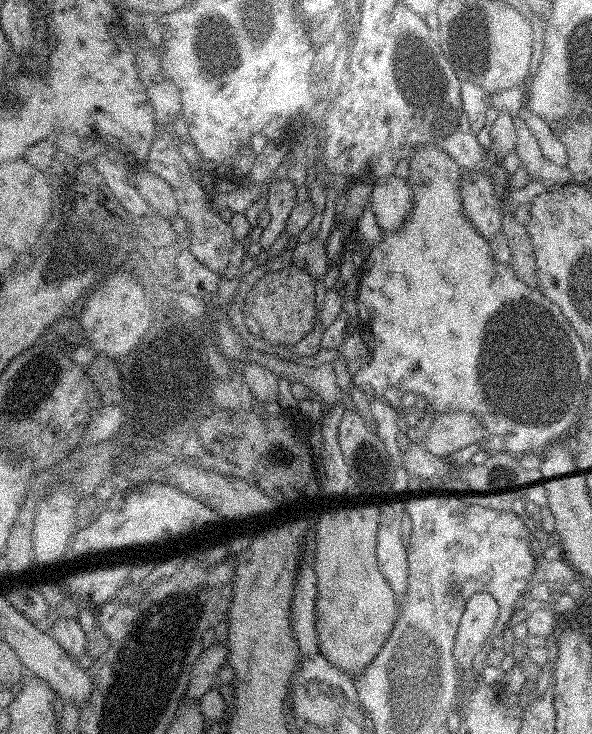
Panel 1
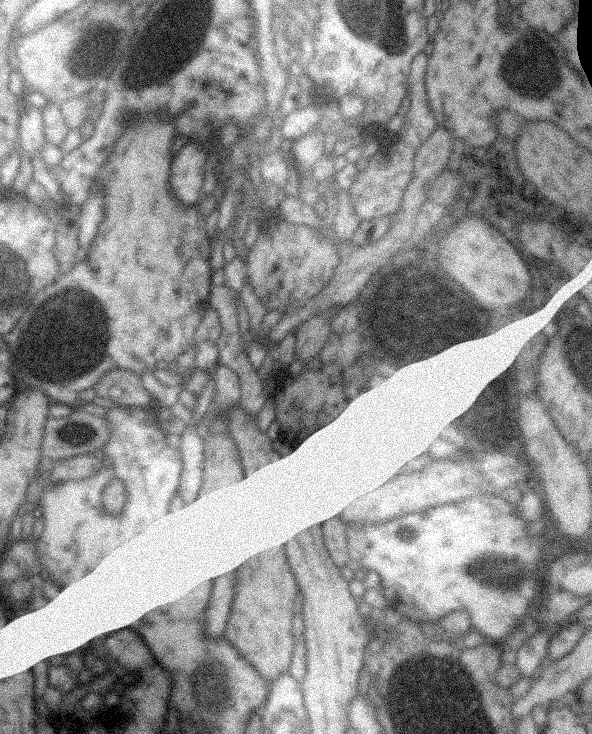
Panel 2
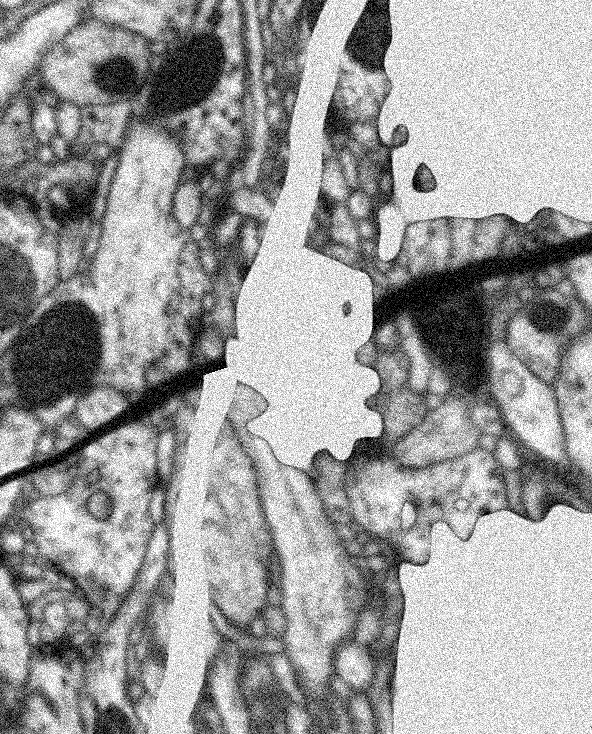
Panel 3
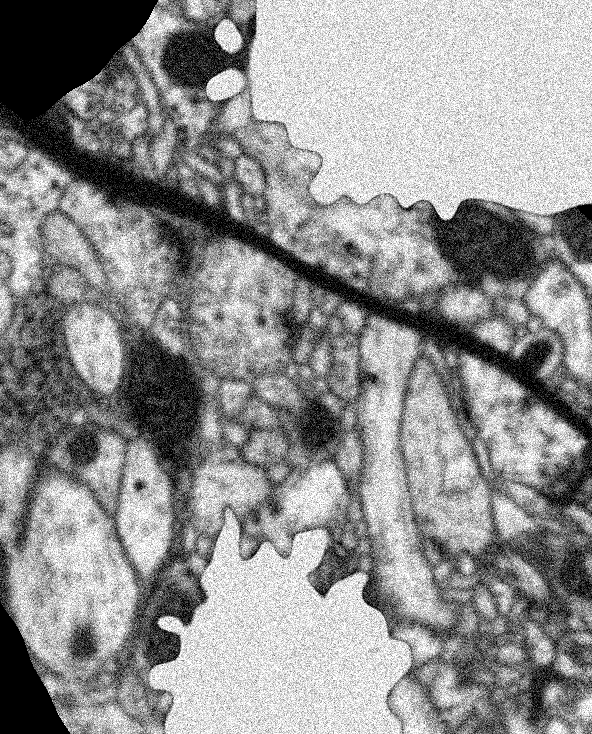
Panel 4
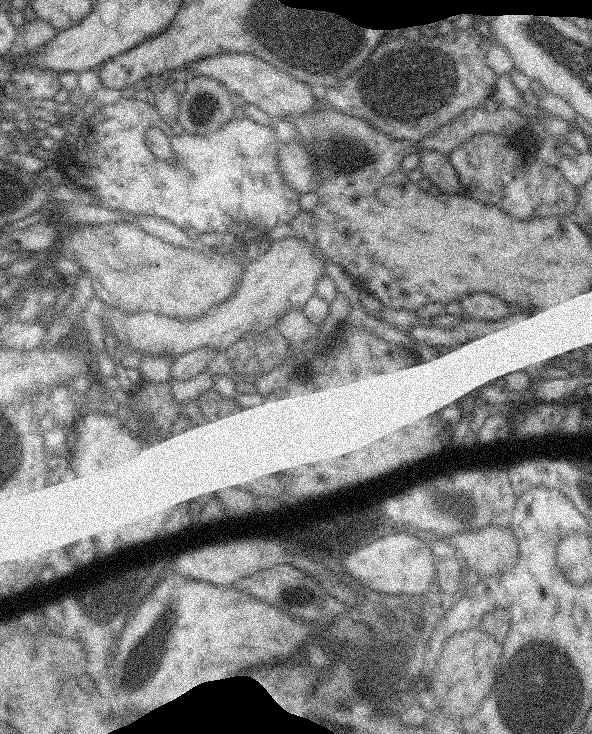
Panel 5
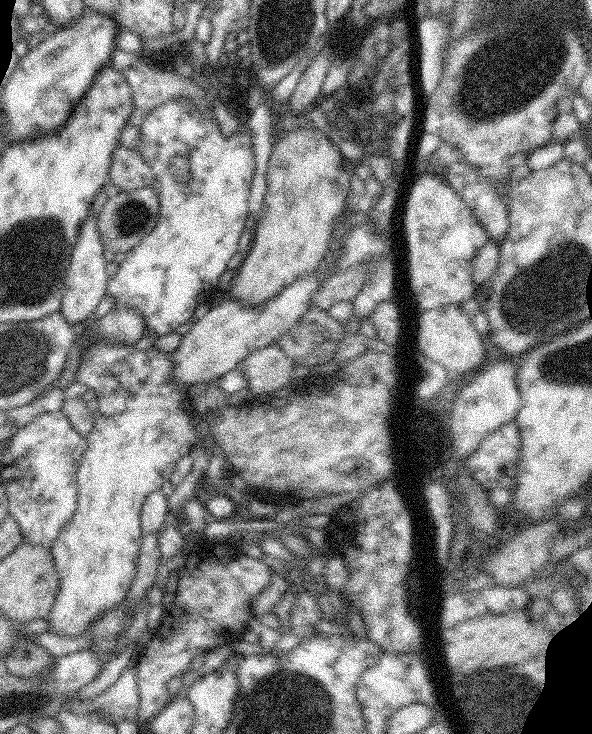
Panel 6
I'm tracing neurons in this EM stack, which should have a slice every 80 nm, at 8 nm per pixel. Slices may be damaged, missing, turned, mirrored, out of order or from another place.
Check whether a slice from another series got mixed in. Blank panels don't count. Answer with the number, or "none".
none

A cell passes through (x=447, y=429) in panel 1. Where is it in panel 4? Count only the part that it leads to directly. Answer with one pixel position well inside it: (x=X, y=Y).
(x=462, y=303)

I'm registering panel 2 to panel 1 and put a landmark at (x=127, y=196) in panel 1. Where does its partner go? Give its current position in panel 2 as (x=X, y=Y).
(x=456, y=160)

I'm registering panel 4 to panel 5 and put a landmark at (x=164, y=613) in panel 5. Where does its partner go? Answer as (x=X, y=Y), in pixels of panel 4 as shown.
(x=111, y=589)

